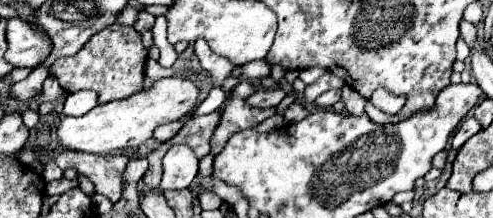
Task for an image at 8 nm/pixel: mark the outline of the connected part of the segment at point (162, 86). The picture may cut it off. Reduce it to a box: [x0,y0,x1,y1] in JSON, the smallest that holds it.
[56,77,198,155]

